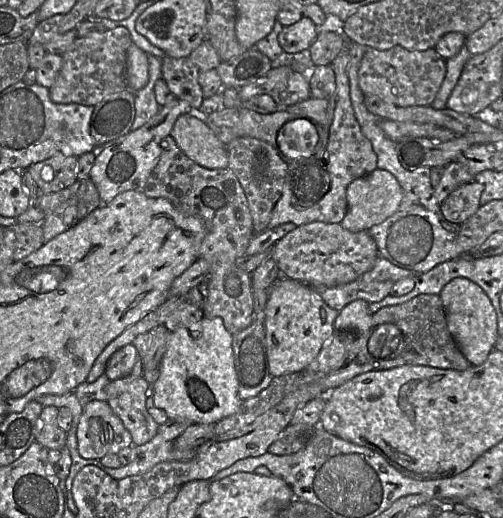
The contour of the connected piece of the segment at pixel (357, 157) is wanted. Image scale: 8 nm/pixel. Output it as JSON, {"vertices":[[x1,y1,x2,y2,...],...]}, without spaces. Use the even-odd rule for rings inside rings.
{"vertices":[[349,40,344,41,343,49,340,51,340,53,337,55,337,57,331,63,331,67,332,67,334,74,335,74,336,85,335,85,335,90,334,90,333,94,328,99,329,103,328,103,328,112,327,112,327,123,325,126,322,126,322,127,328,127,328,138,327,138,326,146,325,146,324,150,322,147,322,150,317,153,315,150,313,155,311,157,309,157,308,159,297,160,296,162,292,162,288,165,288,170,287,170,287,173,285,176,282,194,272,210,271,219,268,224,268,229,272,229,272,228,277,227,277,226,284,224,284,223,293,223,296,226,300,226,300,225,315,222,315,221,323,222,323,223,330,223,330,224,331,223,336,223,336,224,339,223,340,224,347,212,346,190,347,190,348,185,352,181,354,181,358,178,361,178,363,176,366,176,369,173,371,173,377,169,377,155,375,154,370,141,363,135,361,128,359,126,359,123,357,122,357,120,355,118,353,108,351,105,351,100,350,100,350,95,349,95,349,80,348,80,348,75,347,75,347,64,349,61,349,42,350,42]]}

